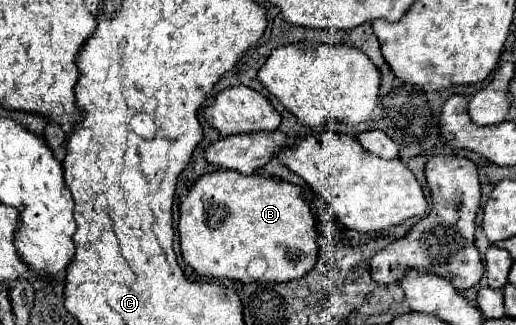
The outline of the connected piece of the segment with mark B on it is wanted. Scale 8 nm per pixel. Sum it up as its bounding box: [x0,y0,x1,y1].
[178,169,317,281]

